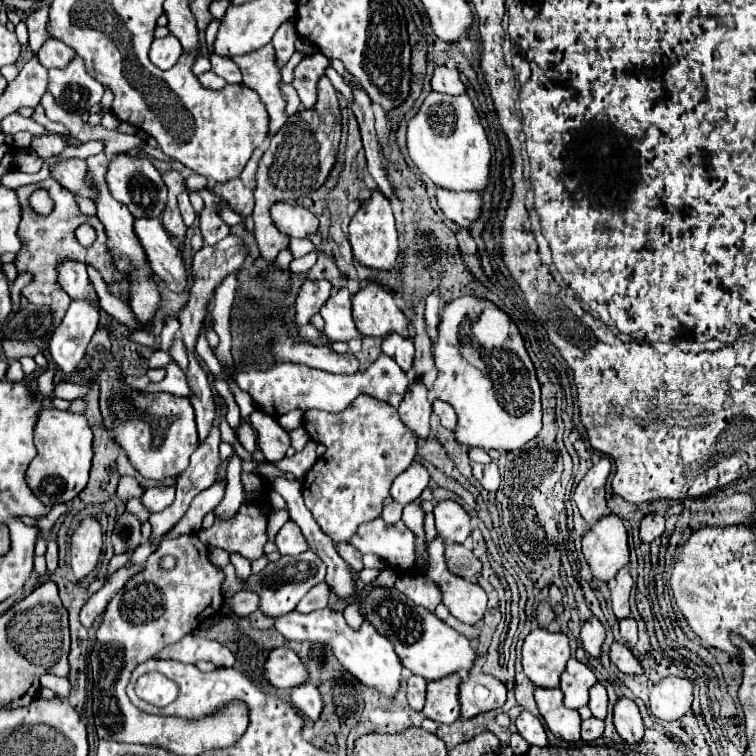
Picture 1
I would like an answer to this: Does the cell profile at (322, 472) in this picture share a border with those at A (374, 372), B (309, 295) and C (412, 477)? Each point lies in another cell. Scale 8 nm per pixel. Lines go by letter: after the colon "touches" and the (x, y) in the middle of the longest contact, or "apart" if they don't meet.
A: touches (351, 401)
B: apart
C: touches (398, 475)

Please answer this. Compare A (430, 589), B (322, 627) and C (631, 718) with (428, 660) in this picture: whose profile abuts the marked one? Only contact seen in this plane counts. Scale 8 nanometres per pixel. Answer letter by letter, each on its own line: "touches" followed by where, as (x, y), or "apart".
A: touches (411, 601)
B: touches (388, 638)
C: apart

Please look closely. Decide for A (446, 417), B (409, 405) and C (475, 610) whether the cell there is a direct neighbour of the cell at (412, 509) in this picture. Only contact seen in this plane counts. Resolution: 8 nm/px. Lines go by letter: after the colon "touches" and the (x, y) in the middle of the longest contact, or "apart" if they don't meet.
A: apart
B: apart
C: touches (426, 555)

